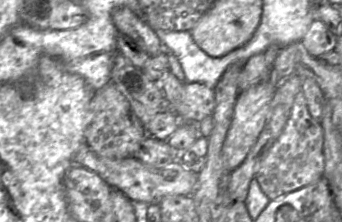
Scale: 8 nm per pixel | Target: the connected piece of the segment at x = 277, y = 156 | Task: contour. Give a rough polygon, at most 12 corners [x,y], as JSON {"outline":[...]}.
{"outline":[[303,92],[254,179],[272,201],[324,177]]}

